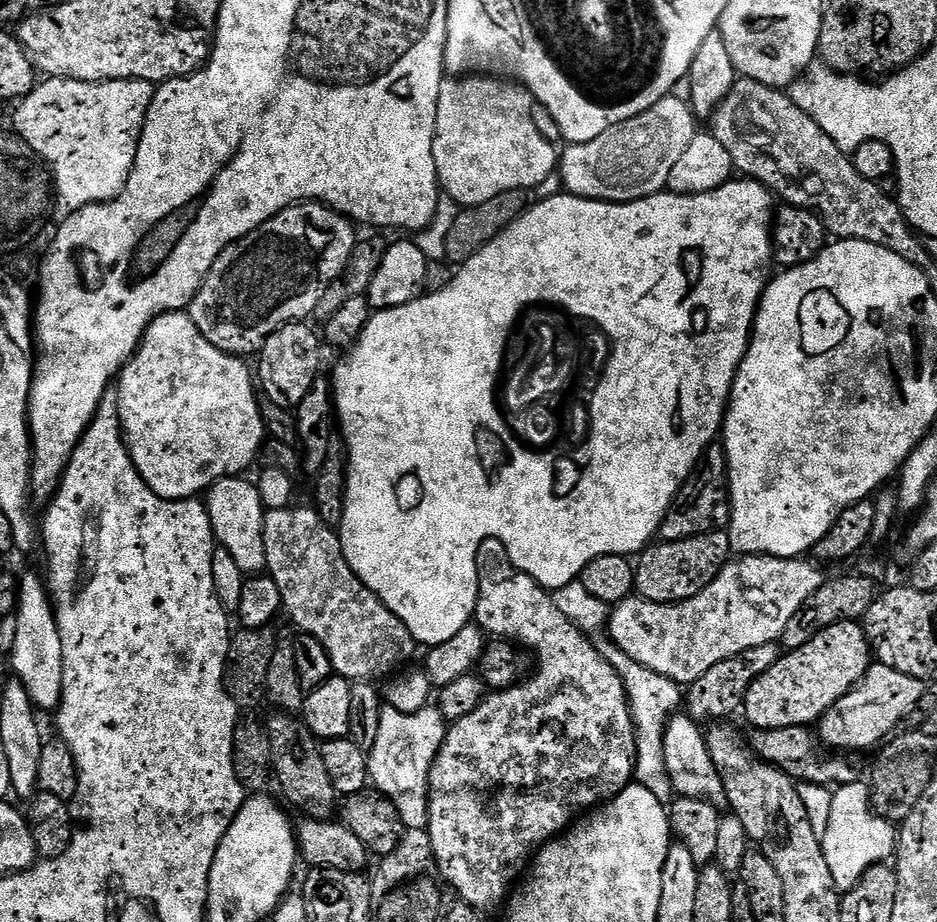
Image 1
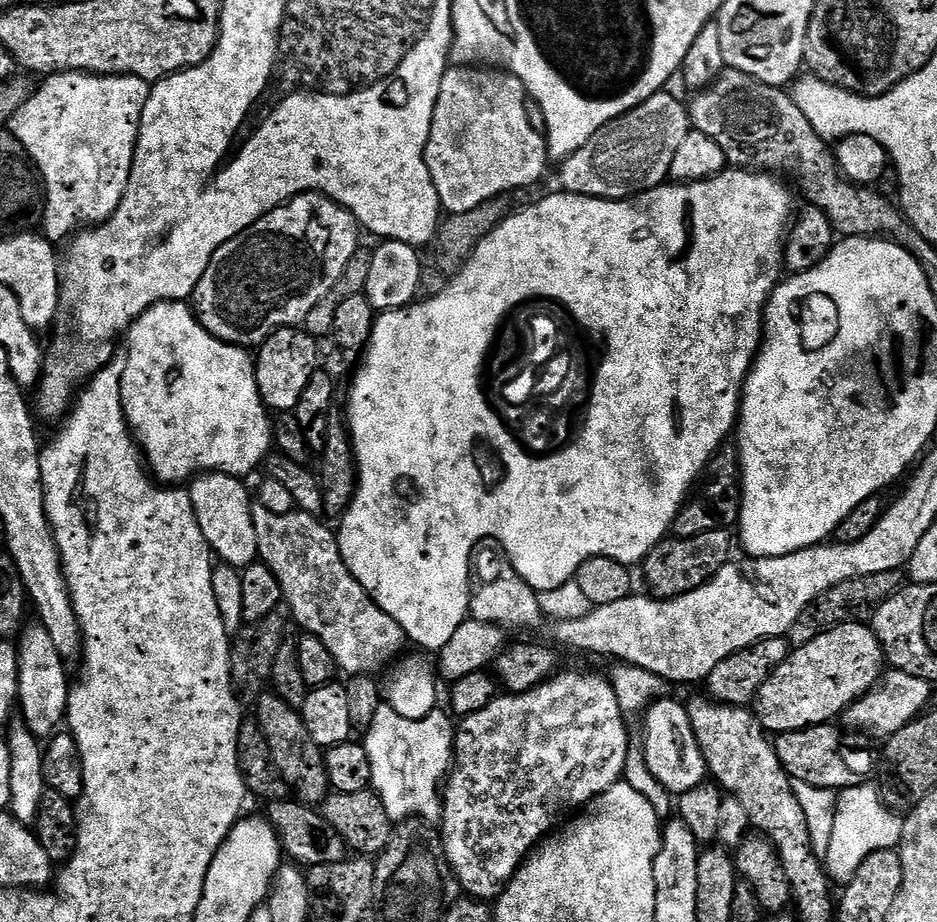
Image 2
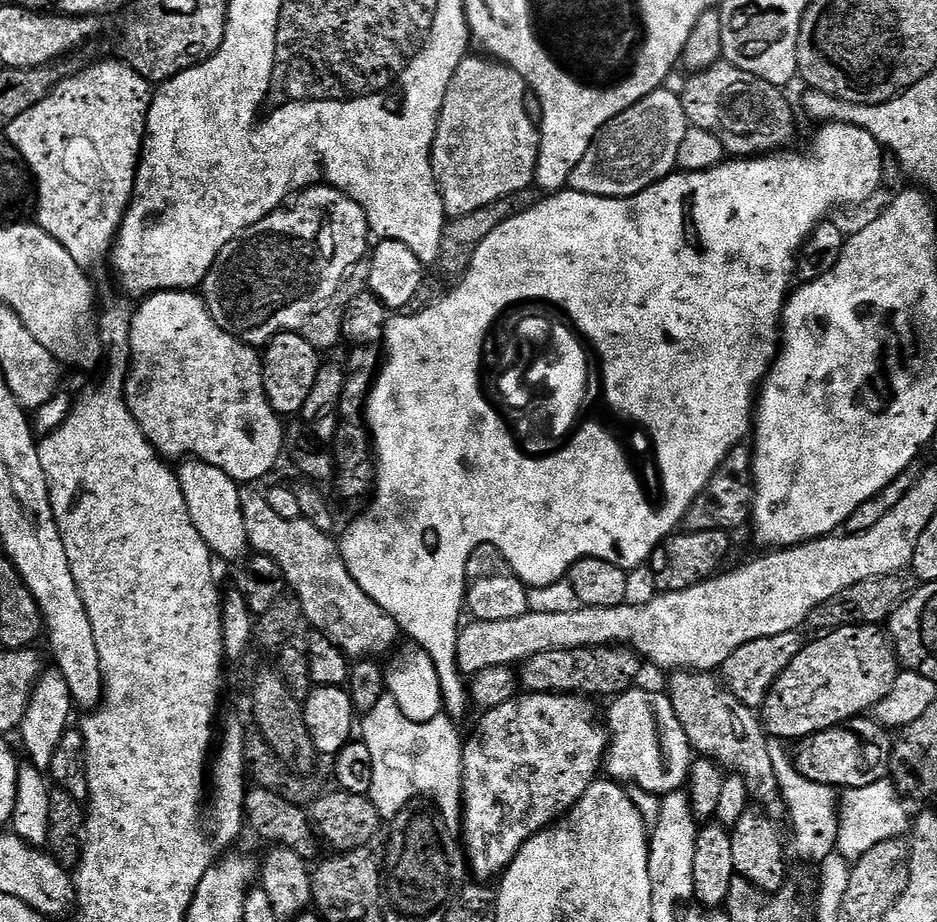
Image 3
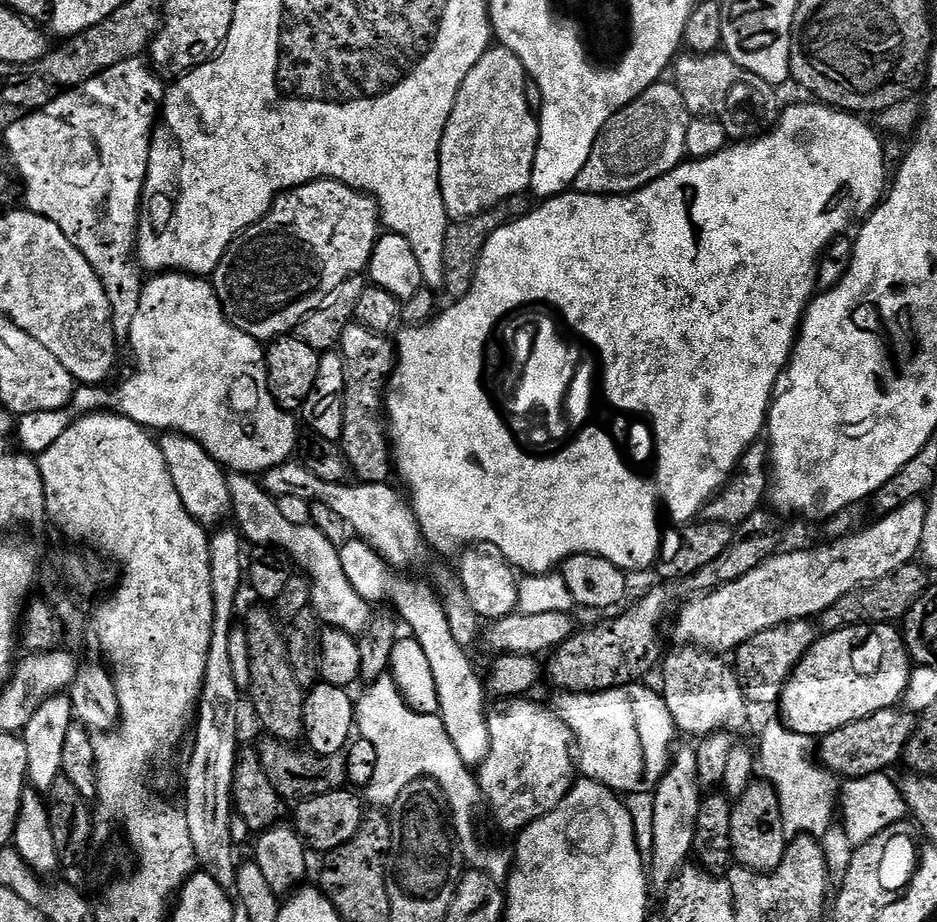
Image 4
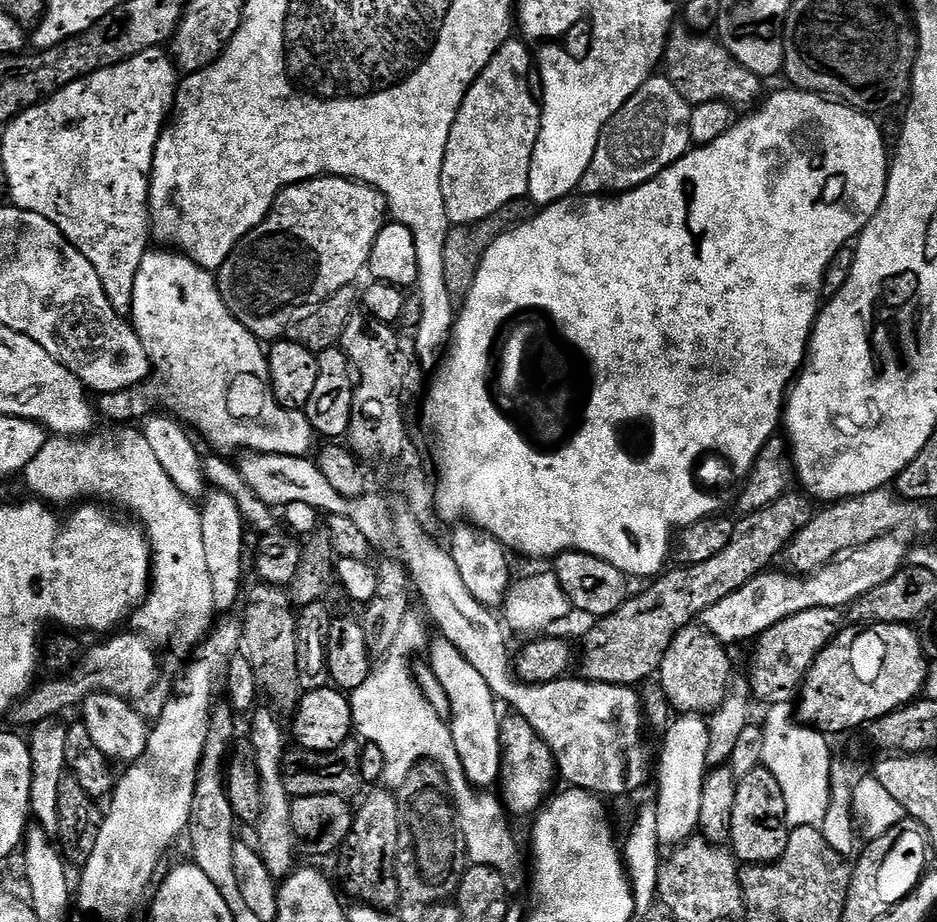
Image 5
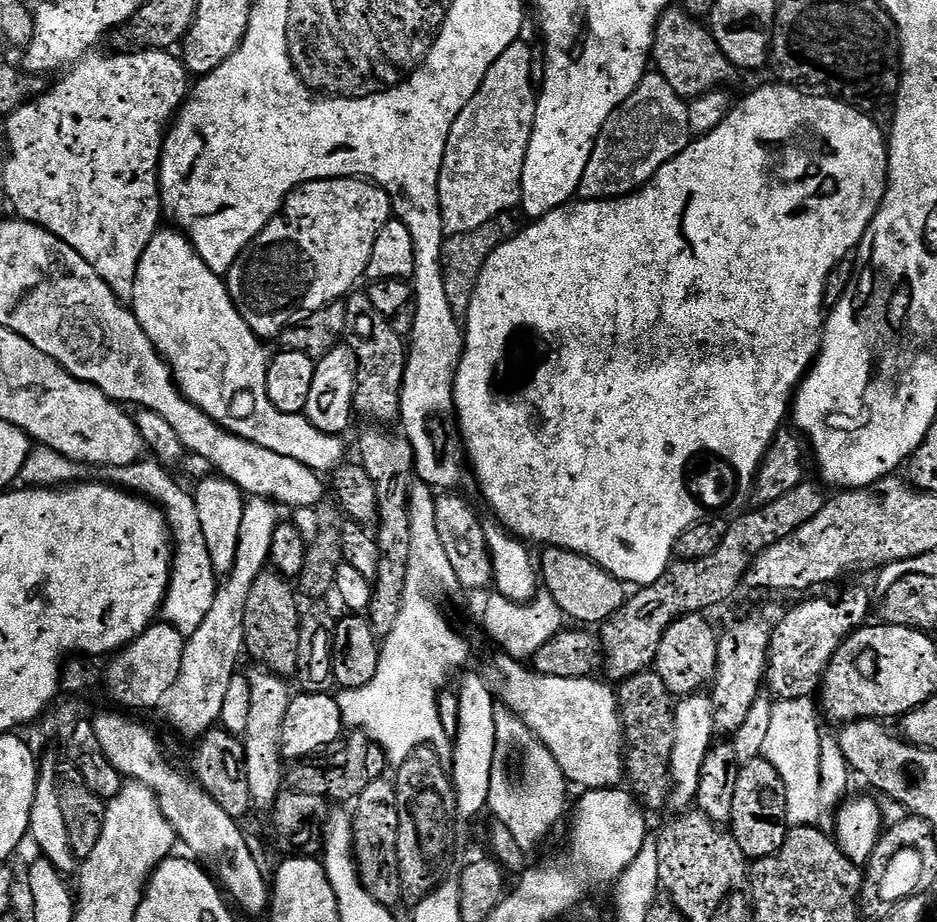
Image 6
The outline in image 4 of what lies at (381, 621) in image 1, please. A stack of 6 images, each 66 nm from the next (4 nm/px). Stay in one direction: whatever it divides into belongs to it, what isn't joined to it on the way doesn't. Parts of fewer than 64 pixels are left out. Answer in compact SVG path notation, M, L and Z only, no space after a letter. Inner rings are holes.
M229 473L226 476L227 490L231 498L230 512L241 537L256 544L258 548L273 548L280 551L291 563L304 570L309 583L311 611L323 621L325 627L336 628L353 636L362 634L373 619L372 606L364 600L342 570L339 547L311 523L296 524L279 513L275 499L264 491L263 485L245 473Z

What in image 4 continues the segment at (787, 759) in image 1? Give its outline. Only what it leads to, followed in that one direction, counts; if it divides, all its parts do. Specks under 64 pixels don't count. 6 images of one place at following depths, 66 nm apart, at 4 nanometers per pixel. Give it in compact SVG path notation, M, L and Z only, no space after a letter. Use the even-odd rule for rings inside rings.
M887 708L878 714L870 714L870 718L850 722L842 726L842 730L834 730L819 741L819 763L835 777L845 781L887 773L891 764L901 763L904 748L908 745L908 739L912 737L917 723L917 717L913 713L896 708Z

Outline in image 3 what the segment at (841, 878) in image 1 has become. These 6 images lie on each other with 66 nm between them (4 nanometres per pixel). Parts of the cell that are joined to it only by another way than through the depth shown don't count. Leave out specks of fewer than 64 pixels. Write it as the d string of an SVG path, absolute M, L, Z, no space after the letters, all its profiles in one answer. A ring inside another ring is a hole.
M888 778L874 782L871 786L847 788L839 797L837 851L849 862L866 854L867 850L880 842L899 839L910 828L910 812L900 802L901 797L895 783Z

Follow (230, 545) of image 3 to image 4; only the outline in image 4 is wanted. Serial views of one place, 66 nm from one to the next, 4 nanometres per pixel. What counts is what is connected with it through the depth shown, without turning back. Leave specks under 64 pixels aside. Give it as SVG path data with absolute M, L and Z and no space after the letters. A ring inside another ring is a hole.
M168 434L159 441L162 454L166 458L166 466L170 470L170 478L174 478L174 490L178 490L178 498L182 498L182 506L186 506L189 514L201 526L216 524L225 515L229 515L231 498L227 490L225 471L209 452L196 440L188 436Z

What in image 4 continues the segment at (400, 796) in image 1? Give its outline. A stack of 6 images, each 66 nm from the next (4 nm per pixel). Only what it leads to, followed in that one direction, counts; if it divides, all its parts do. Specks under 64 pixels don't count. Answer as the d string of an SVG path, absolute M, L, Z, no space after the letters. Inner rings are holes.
M388 674L380 676L366 689L366 697L355 705L356 728L359 735L374 746L378 755L378 766L374 770L374 778L366 790L367 803L380 810L391 809L396 799L415 780L425 778L435 780L440 784L447 800L452 828L456 836L457 848L465 865L473 871L484 872L495 885L507 887L512 868L513 857L508 853L494 852L484 848L478 840L478 824L476 816L478 808L482 806L480 785L475 773L468 772L464 776L464 788L455 792L447 783L452 781L452 764L454 753L452 742L444 732L444 724L439 715L433 713L413 714L407 700L405 700L397 681Z

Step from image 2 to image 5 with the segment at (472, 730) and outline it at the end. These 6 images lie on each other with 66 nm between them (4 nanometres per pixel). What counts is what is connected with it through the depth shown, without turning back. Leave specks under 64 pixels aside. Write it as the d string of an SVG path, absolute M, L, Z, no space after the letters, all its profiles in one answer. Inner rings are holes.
M515 714L509 717L509 720L505 719L500 725L502 755L498 792L502 797L504 808L509 813L517 812L518 815L524 816L527 812L535 813L545 803L546 797L553 791L552 779L557 779L558 769L556 758L548 744L540 739L540 735L533 730L530 722Z

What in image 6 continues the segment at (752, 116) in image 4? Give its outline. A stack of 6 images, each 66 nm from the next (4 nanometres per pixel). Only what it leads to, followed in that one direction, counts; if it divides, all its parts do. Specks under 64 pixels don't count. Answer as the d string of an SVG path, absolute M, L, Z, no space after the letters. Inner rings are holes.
M673 6L665 10L656 23L652 43L652 60L659 75L674 86L674 90L685 98L695 98L725 87L724 83L734 73L734 66L718 46L707 27L697 26L698 22L683 7Z

